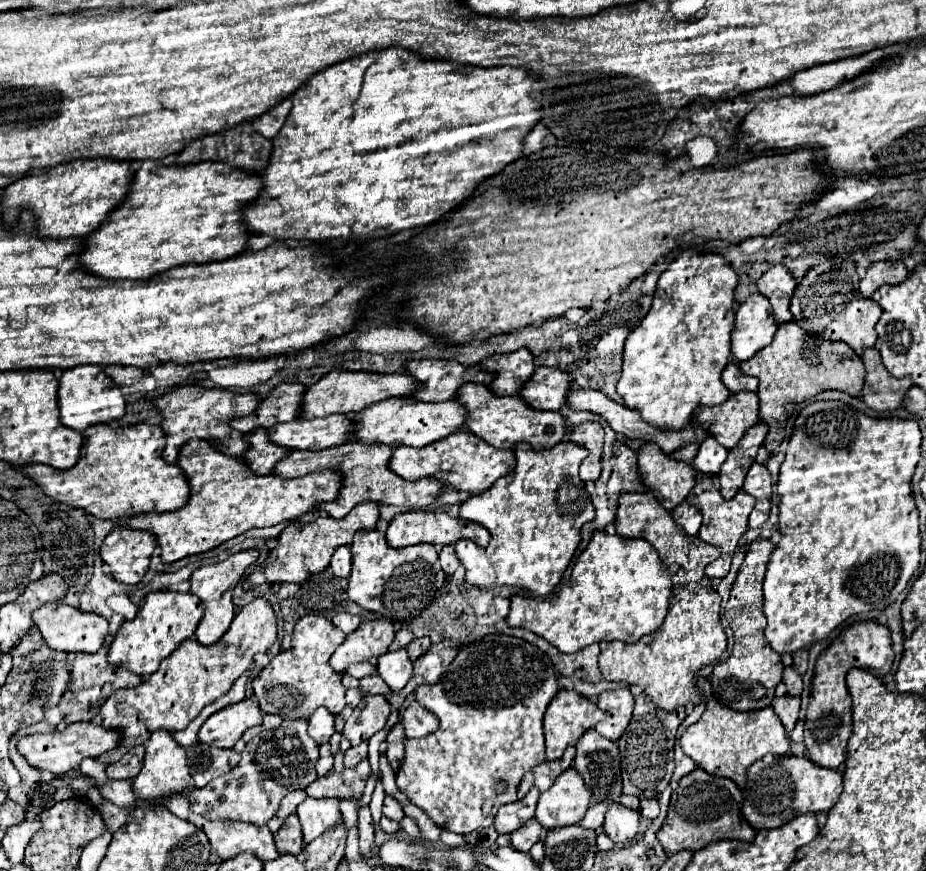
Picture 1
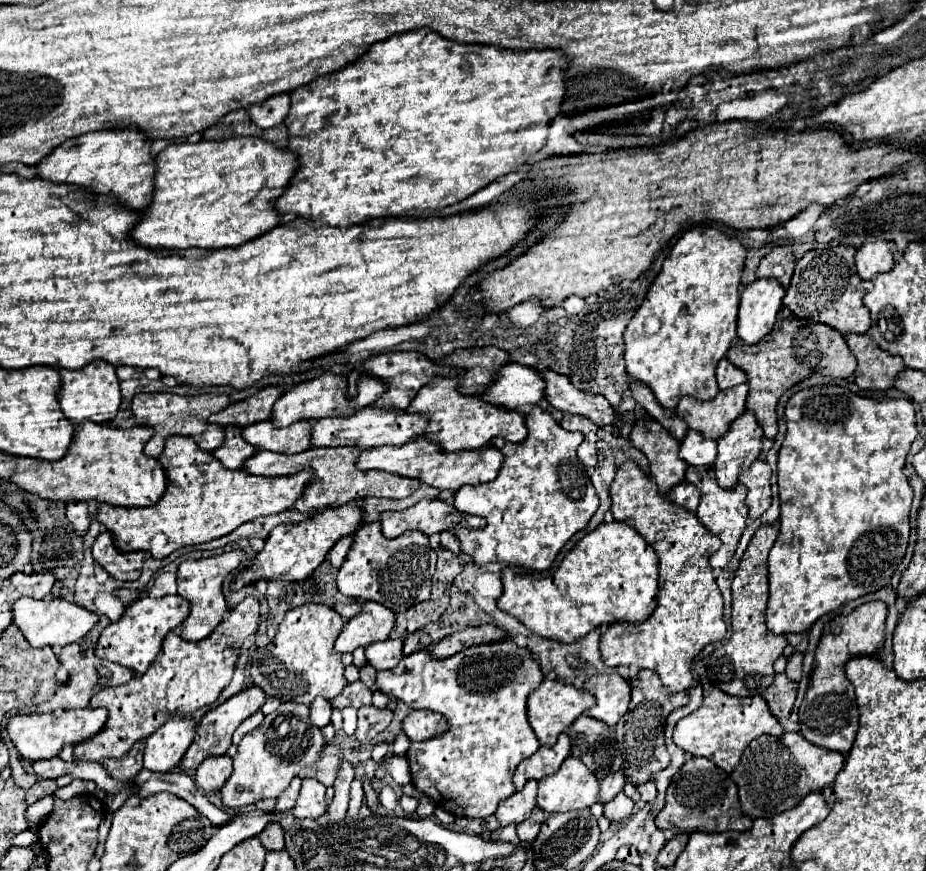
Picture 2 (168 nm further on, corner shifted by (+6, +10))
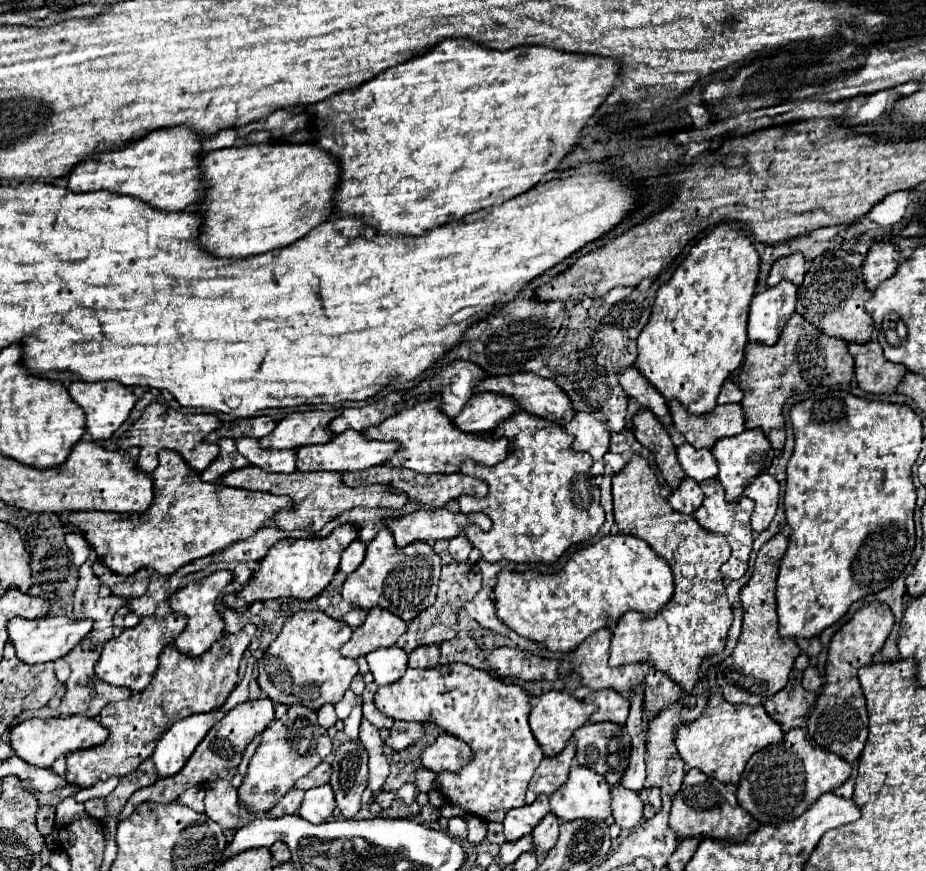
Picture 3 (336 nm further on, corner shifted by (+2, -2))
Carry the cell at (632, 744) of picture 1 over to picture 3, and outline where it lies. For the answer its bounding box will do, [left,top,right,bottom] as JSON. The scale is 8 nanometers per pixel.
[643,668,695,720]

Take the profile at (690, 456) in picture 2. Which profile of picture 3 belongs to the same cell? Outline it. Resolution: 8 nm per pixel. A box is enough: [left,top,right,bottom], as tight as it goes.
[677,442,717,482]

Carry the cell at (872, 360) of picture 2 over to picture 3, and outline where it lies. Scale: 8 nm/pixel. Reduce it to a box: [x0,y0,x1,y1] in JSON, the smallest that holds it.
[849,340,907,394]

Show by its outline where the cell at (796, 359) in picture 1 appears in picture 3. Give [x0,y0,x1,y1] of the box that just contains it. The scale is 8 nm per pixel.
[731,314,855,450]

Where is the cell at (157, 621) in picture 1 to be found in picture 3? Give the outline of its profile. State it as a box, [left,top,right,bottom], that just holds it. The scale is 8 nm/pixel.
[95,612,185,692]

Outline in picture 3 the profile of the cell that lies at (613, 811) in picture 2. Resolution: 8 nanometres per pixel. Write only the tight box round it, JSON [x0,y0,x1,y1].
[611,784,643,828]

